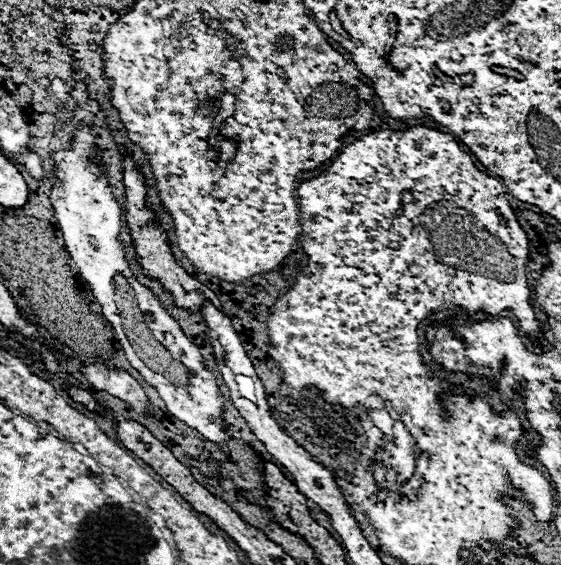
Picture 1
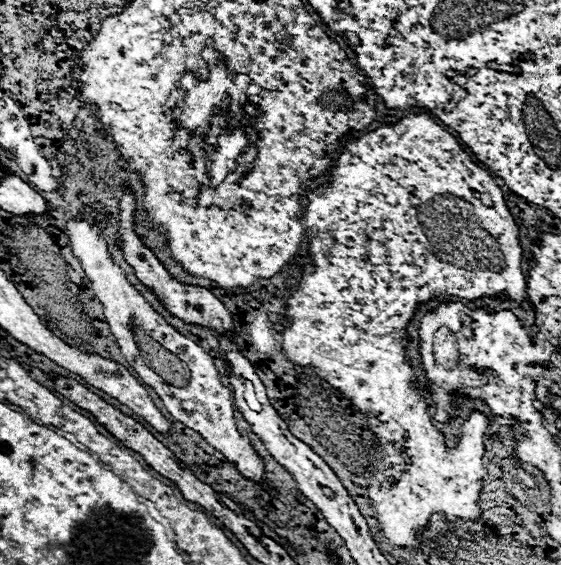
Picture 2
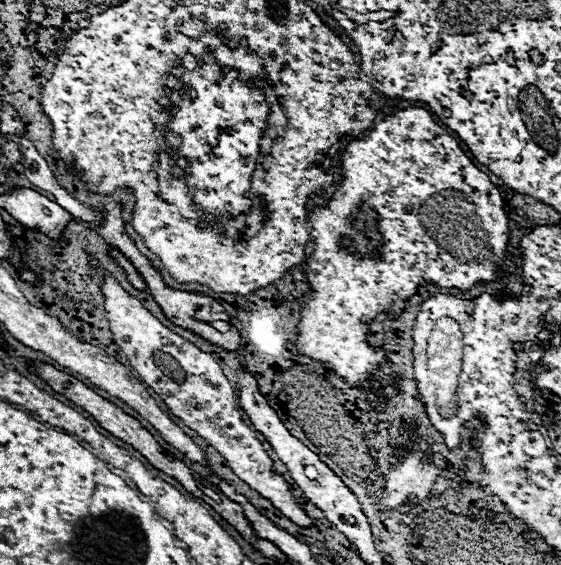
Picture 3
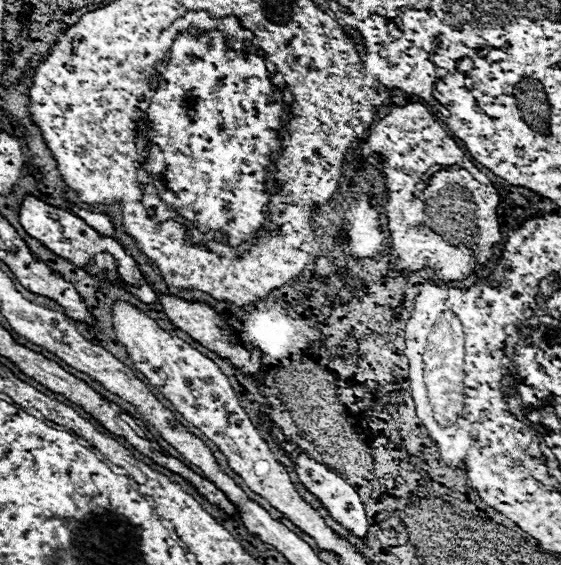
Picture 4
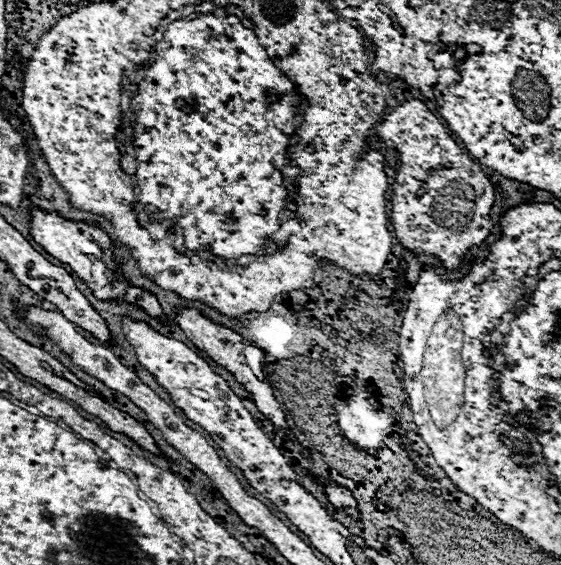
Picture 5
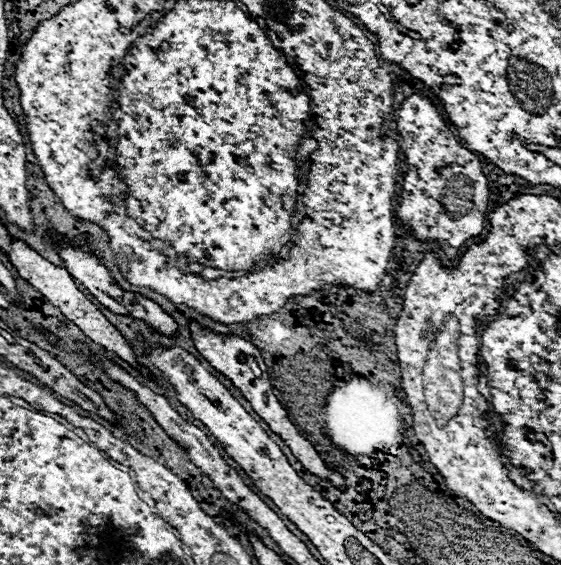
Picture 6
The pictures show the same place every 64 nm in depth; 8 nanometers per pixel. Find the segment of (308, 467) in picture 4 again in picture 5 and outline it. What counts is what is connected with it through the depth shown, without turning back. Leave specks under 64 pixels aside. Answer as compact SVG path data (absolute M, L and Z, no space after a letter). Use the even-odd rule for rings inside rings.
M320 484L320 486L322 486L322 488L326 488L328 498L330 498L330 502L332 502L336 508L346 506L346 508L348 508L348 516L352 516L352 518L356 518L356 516L358 516L356 500L352 498L352 494L350 494L350 492L348 492L344 486L340 486L340 484L332 484L332 486Z

